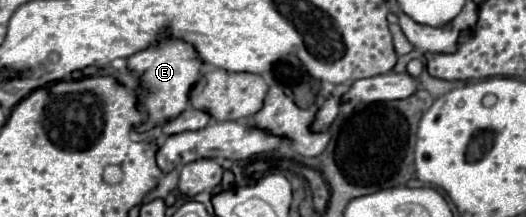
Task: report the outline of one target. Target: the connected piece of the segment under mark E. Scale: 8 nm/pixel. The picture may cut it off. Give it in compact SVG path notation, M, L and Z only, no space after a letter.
M165 32L157 38L155 46L149 46L127 58L129 70L135 70L141 76L141 90L145 94L145 102L141 102L141 110L147 114L147 120L137 128L139 132L147 132L157 124L165 124L167 120L179 116L189 102L189 90L195 86L195 80L201 76L203 62L199 60L195 46L177 38L167 36Z

